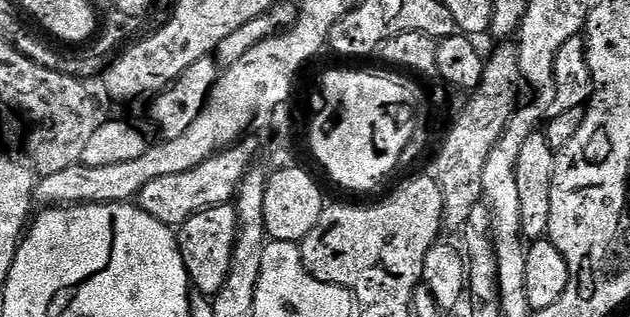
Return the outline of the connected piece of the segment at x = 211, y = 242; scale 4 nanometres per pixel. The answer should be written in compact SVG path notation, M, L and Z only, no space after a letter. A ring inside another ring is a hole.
M219 203L216 207L206 207L204 211L197 212L190 217L178 228L177 238L183 264L187 270L187 278L190 286L200 295L214 297L225 285L227 274L233 261L233 249L239 236L239 213L231 203Z

